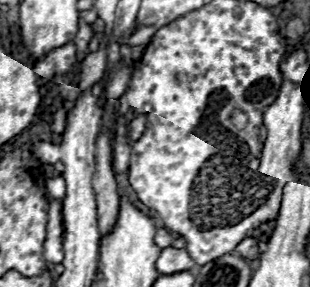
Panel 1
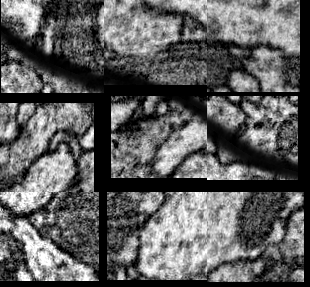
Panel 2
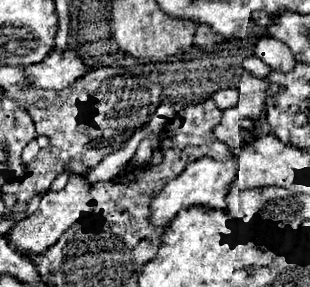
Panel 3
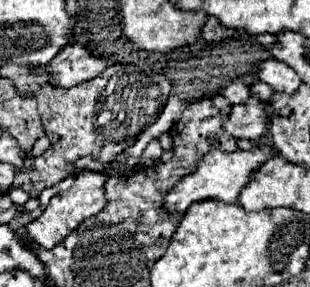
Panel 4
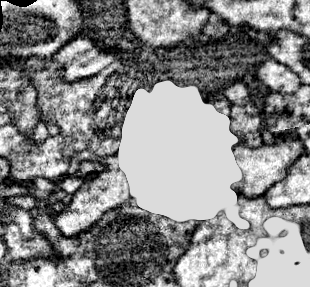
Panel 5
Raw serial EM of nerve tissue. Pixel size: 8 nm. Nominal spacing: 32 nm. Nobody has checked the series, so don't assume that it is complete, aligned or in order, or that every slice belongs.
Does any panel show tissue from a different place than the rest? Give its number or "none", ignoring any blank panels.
1

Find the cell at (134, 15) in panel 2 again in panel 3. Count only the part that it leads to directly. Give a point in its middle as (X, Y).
(141, 28)

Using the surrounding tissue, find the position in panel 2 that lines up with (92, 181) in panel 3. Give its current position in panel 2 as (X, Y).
(83, 149)

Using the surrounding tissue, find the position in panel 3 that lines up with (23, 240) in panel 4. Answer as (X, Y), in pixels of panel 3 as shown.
(13, 242)

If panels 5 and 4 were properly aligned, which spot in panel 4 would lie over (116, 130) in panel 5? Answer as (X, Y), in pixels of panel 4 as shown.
(118, 134)

